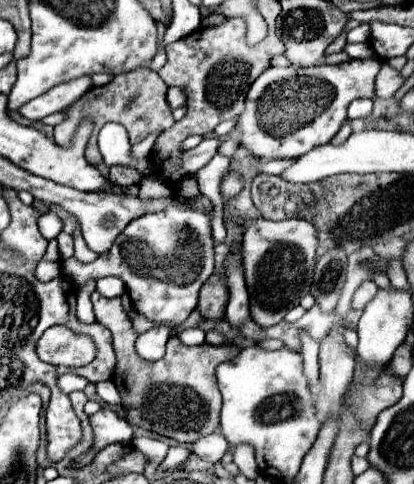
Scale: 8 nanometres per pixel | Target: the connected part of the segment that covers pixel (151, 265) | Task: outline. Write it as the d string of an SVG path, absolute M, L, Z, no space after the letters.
M185 204L181 206L169 206L163 212L145 214L137 220L133 220L113 242L111 250L107 254L101 254L95 262L83 264L77 262L77 258L69 258L63 262L63 274L75 284L83 286L87 280L97 280L103 276L117 276L125 282L127 292L133 300L133 308L141 314L145 314L149 320L155 322L177 322L183 324L189 314L197 308L199 290L207 282L207 278L213 274L213 238L211 238L211 218L205 212L199 212L195 208L189 208Z

